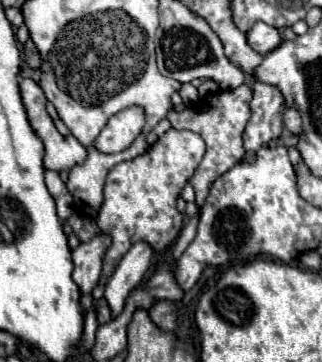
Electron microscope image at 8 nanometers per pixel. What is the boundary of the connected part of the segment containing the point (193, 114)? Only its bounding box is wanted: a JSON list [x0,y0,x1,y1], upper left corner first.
[168,85,252,211]

